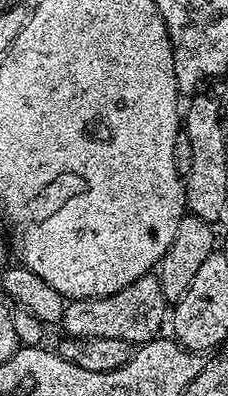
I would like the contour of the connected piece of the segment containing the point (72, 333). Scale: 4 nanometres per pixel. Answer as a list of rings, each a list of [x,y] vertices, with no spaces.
[[[148,274],[137,278],[125,290],[117,294],[98,296],[92,300],[73,300],[63,309],[61,328],[68,337],[77,340],[89,338],[121,338],[132,346],[148,344],[160,335],[169,316],[169,302],[161,294],[161,282],[158,275]]]

